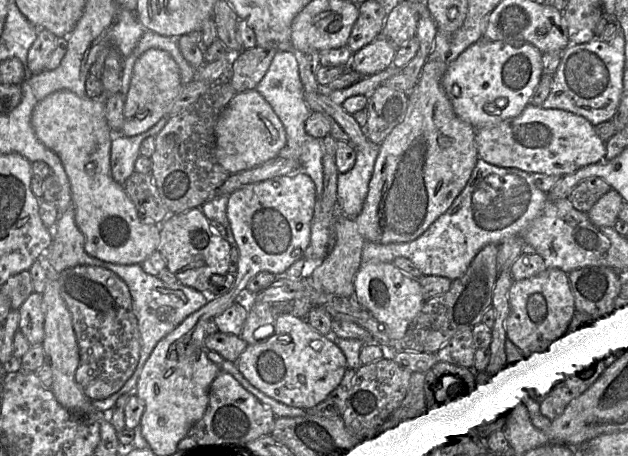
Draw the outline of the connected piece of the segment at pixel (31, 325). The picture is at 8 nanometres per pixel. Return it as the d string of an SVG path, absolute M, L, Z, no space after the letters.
M32 292L19 308L19 331L30 346L42 345L44 340L44 309L42 294Z

